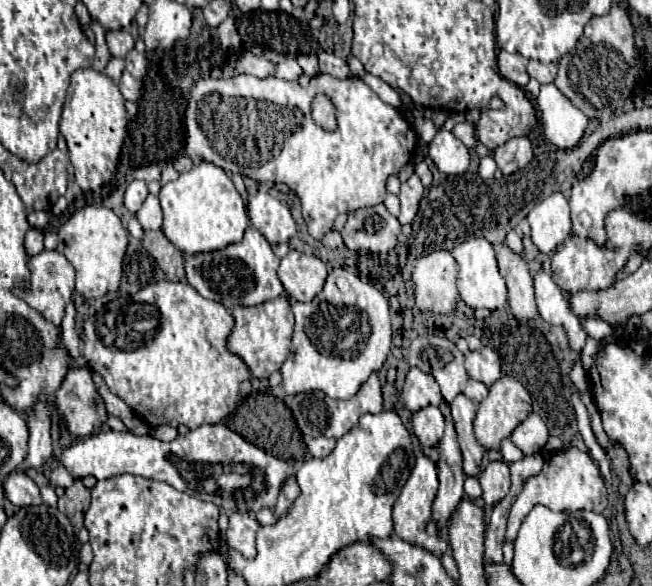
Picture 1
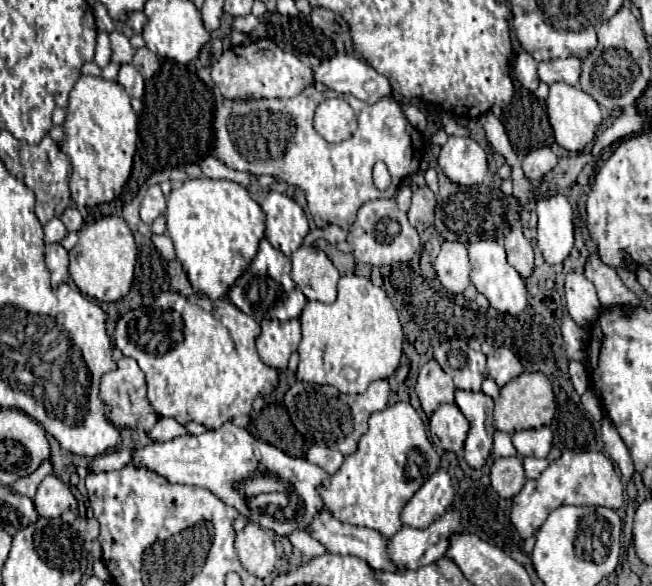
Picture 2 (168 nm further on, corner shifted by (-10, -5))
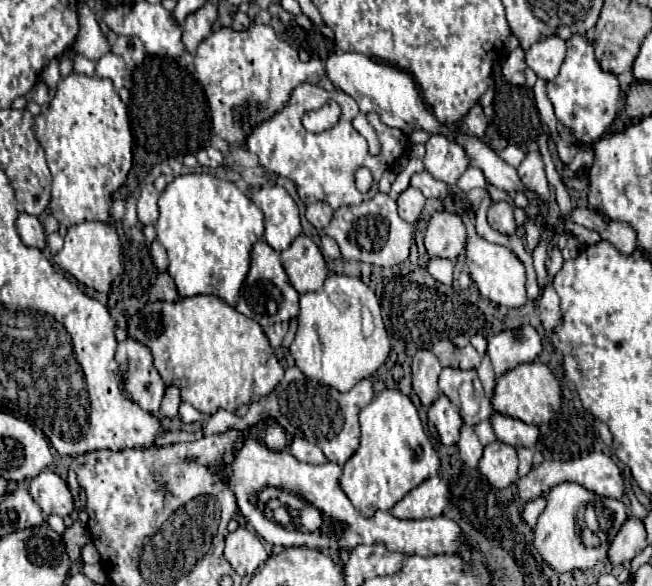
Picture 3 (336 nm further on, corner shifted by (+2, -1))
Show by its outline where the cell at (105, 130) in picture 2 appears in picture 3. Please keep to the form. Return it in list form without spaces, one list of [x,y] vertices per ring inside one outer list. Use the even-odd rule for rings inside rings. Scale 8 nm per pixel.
[[[76,72],[68,74],[58,82],[56,96],[42,110],[42,114],[34,116],[34,134],[36,140],[42,142],[48,168],[52,172],[52,200],[50,200],[52,216],[66,228],[80,224],[84,220],[98,220],[114,226],[116,218],[110,214],[112,194],[126,182],[128,172],[132,168],[132,132],[130,132],[128,108],[120,100],[118,92],[112,88],[112,82],[100,80],[96,76],[90,78]]]

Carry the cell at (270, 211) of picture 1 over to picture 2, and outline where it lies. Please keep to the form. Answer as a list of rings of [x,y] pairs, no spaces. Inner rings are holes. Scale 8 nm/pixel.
[[[270,192],[260,206],[266,214],[266,240],[276,250],[290,256],[308,234],[304,210],[280,192]]]

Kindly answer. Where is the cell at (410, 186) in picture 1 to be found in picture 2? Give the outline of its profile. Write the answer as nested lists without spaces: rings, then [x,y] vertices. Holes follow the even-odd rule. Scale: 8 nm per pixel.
[[[428,186],[422,188],[414,188],[414,196],[412,196],[412,206],[408,210],[408,220],[410,224],[422,234],[434,220],[434,194]]]

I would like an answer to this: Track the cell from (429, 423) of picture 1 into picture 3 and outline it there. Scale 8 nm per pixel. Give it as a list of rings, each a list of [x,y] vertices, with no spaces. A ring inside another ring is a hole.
[[[440,394],[440,398],[430,406],[428,410],[428,424],[434,424],[438,430],[438,438],[442,444],[450,446],[458,442],[460,428],[462,428],[462,416],[456,404],[448,400],[448,396]]]

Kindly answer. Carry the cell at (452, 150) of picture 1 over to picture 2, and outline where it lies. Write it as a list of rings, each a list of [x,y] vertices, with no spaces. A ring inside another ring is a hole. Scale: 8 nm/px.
[[[450,136],[440,150],[438,164],[454,184],[462,186],[476,186],[488,174],[486,152],[472,138]]]

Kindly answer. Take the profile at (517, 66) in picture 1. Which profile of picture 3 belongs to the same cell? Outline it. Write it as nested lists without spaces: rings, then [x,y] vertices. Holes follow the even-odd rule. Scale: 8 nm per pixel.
[[[516,48],[514,52],[510,52],[508,60],[504,62],[502,74],[504,74],[504,78],[506,78],[510,84],[514,84],[514,86],[524,86],[524,68],[526,68],[524,50],[522,50],[522,48]]]

